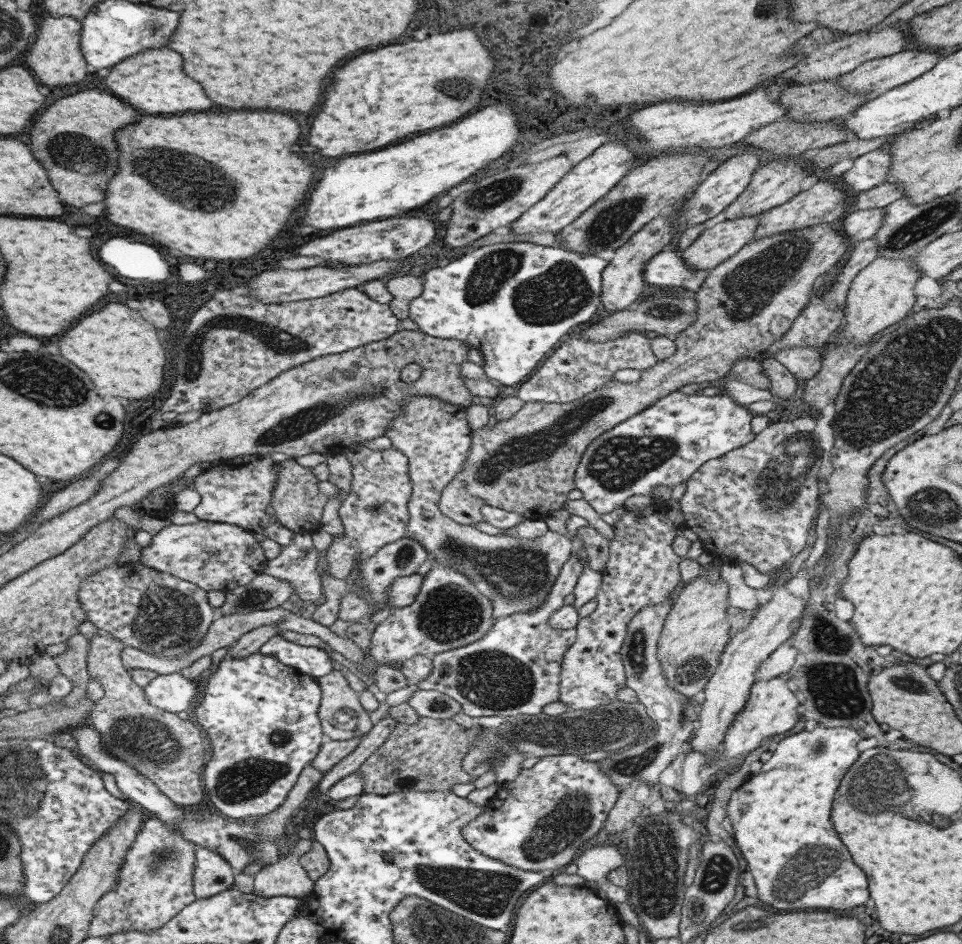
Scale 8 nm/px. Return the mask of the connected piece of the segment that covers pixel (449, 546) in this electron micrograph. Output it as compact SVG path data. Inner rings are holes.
M414 395L402 406L402 414L394 419L385 430L385 436L393 442L393 447L405 454L409 460L409 477L413 489L409 500L409 521L407 537L413 538L426 547L429 557L439 566L457 567L465 574L480 594L486 595L493 606L494 620L501 617L527 612L538 608L549 598L551 586L560 574L563 564L572 554L572 541L564 535L546 531L535 539L514 538L510 535L490 535L476 529L472 525L461 525L449 516L442 514L439 500L444 487L452 482L459 470L465 464L471 449L472 430L468 426L464 407L452 406L426 395Z

